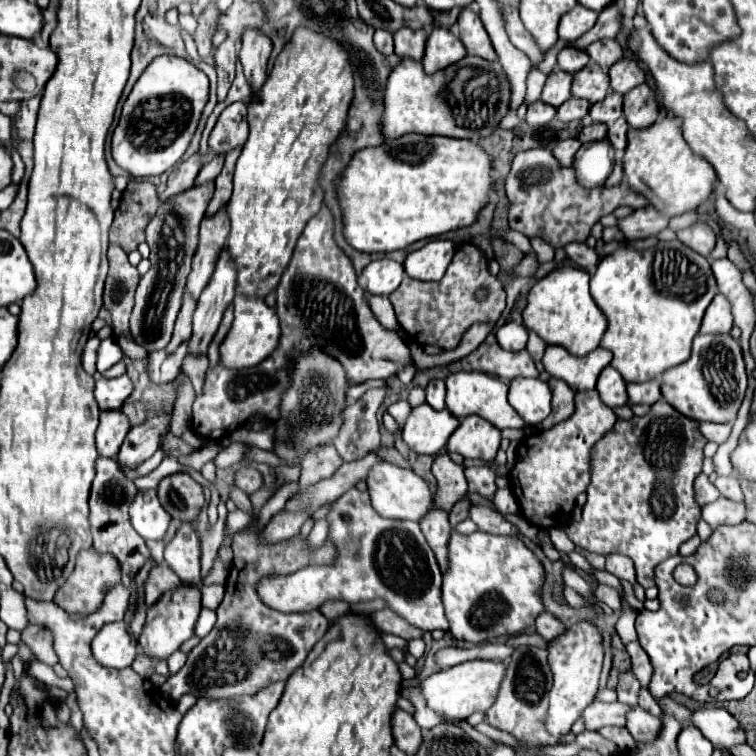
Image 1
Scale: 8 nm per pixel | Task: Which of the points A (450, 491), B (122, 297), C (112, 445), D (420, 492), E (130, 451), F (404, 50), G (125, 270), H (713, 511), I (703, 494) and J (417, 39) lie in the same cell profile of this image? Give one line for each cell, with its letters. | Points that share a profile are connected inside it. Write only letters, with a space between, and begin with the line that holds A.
A
B G
C
D
E
F J
H
I

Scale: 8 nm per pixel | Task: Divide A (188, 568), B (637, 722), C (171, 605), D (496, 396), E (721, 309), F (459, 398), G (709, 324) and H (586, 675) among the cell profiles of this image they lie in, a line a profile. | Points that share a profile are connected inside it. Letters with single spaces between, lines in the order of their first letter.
A
B
C
D F
E G
H

